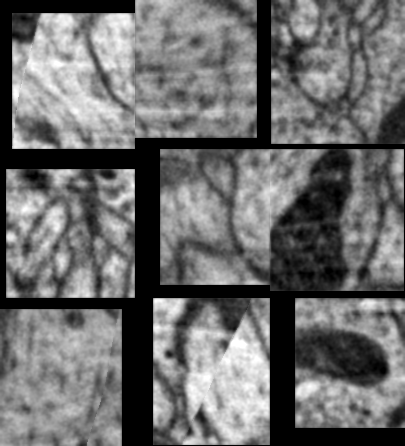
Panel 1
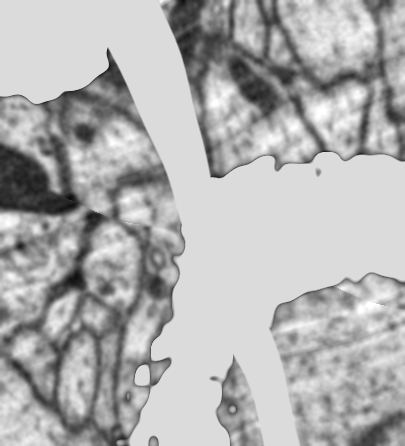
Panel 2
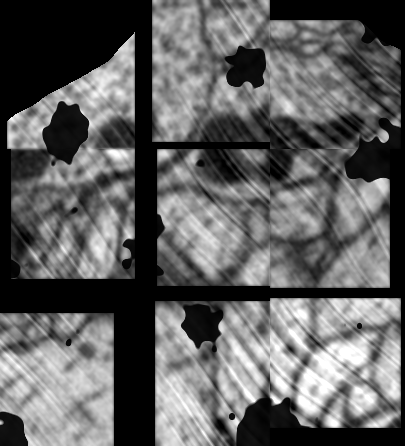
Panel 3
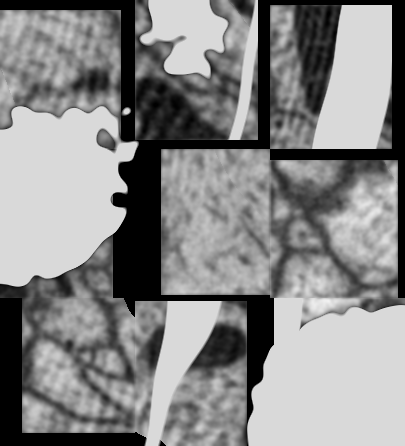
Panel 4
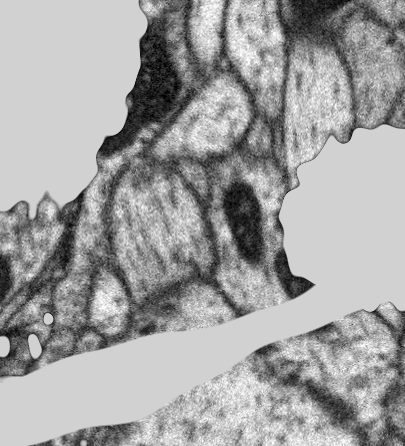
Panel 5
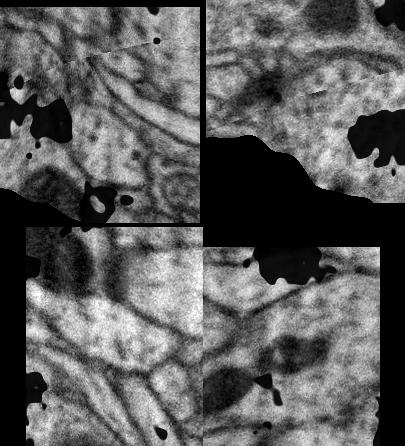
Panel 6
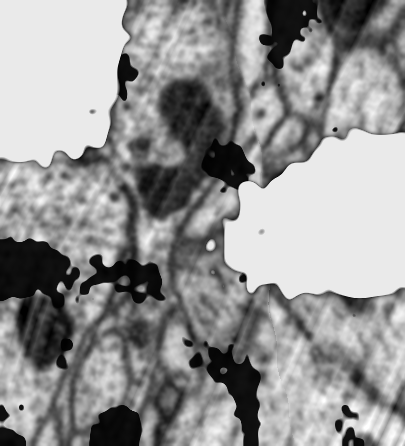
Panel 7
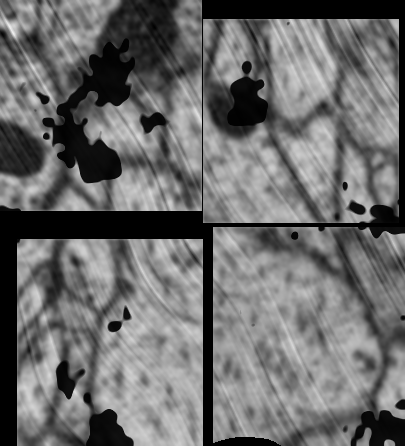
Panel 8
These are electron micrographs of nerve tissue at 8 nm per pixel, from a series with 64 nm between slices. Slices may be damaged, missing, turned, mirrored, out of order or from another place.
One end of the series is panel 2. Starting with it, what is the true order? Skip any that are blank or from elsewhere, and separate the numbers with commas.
2, 8, 1, 4, 3, 5, 7, 6

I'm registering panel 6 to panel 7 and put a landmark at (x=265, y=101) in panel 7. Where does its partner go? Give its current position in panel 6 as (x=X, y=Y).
(x=123, y=383)

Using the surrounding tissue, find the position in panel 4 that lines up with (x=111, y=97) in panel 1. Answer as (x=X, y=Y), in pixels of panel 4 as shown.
(x=78, y=419)

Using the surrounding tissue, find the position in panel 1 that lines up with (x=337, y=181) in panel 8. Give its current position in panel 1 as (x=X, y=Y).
(x=129, y=61)

